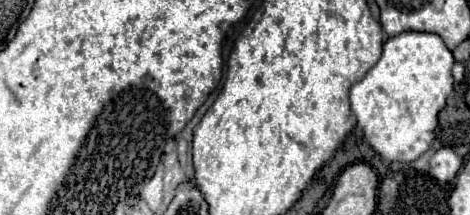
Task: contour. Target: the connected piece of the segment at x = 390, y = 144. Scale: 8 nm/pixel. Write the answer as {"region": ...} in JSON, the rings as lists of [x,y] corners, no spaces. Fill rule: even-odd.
{"region":[[[402,32],[388,38],[374,68],[352,86],[350,104],[366,142],[388,162],[418,160],[436,140],[438,112],[454,90],[452,52],[438,34]]]}

